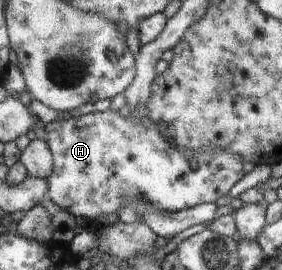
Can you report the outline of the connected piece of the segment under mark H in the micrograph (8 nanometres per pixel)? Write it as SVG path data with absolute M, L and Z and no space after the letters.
M108 109L104 112L95 111L87 115L68 120L52 121L45 126L49 137L50 148L55 158L55 171L49 178L50 198L60 208L75 214L88 223L97 221L115 221L118 212L130 202L144 200L154 208L162 208L168 212L182 212L204 203L215 203L228 194L230 189L244 176L242 156L228 154L226 150L211 152L194 152L198 166L192 168L192 162L186 158L186 150L172 146L162 134L156 122L146 116L144 120L136 120L131 114L122 116L120 111Z

